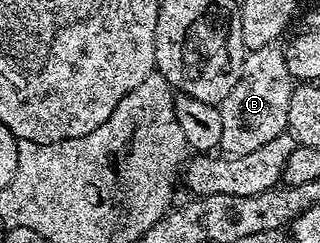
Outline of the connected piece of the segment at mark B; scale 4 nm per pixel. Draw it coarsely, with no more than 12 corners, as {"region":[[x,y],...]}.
{"region":[[278,42],[249,51],[220,103],[218,150],[287,133],[296,79]]}

